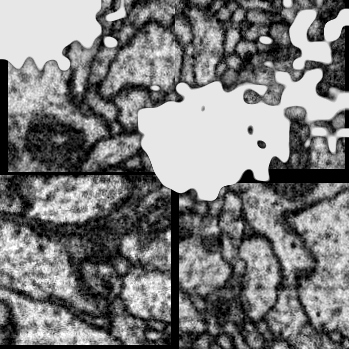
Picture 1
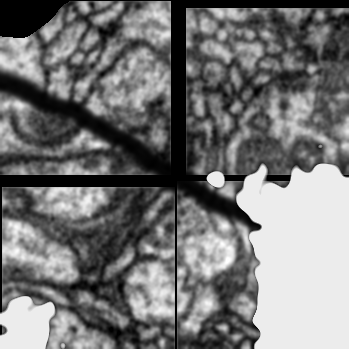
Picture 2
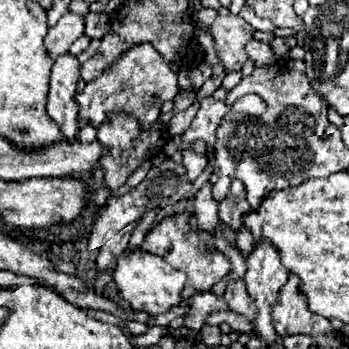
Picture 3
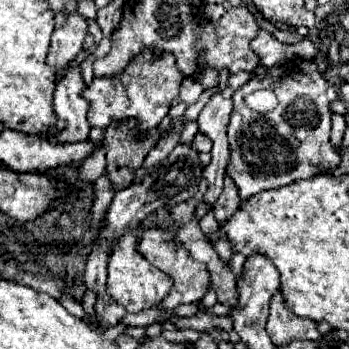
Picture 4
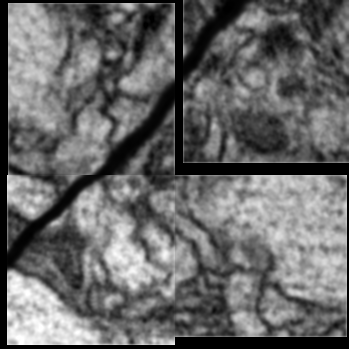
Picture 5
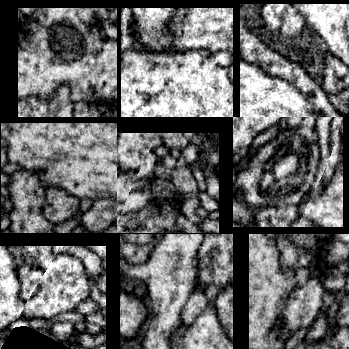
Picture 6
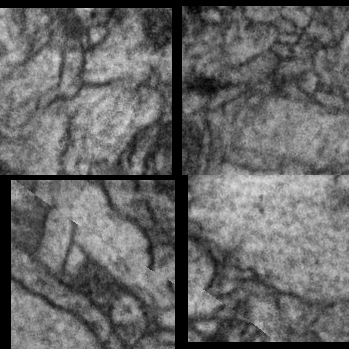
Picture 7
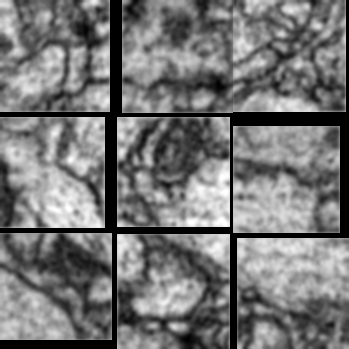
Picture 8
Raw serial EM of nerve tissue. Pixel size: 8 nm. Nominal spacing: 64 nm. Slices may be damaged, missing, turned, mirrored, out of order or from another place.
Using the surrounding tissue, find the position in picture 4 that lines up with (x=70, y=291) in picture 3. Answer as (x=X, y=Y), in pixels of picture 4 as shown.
(x=62, y=295)

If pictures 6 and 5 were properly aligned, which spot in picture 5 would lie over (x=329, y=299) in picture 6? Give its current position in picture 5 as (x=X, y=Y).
(x=107, y=70)

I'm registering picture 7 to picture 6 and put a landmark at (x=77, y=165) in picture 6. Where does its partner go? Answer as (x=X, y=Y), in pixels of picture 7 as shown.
(x=309, y=272)

